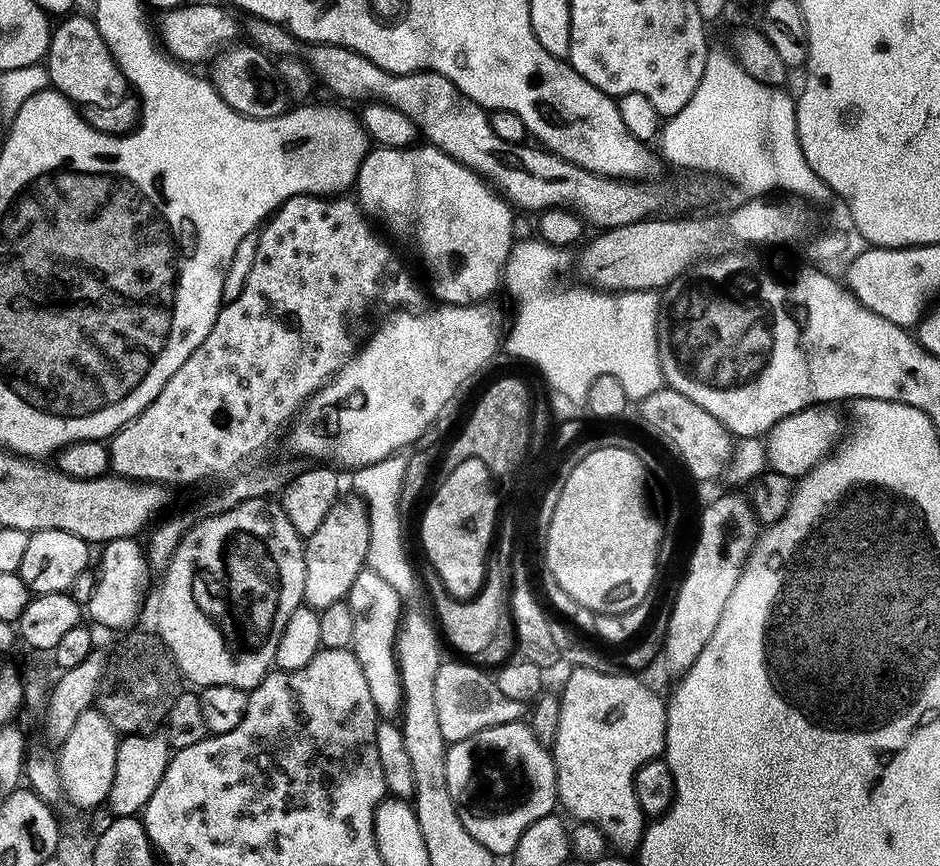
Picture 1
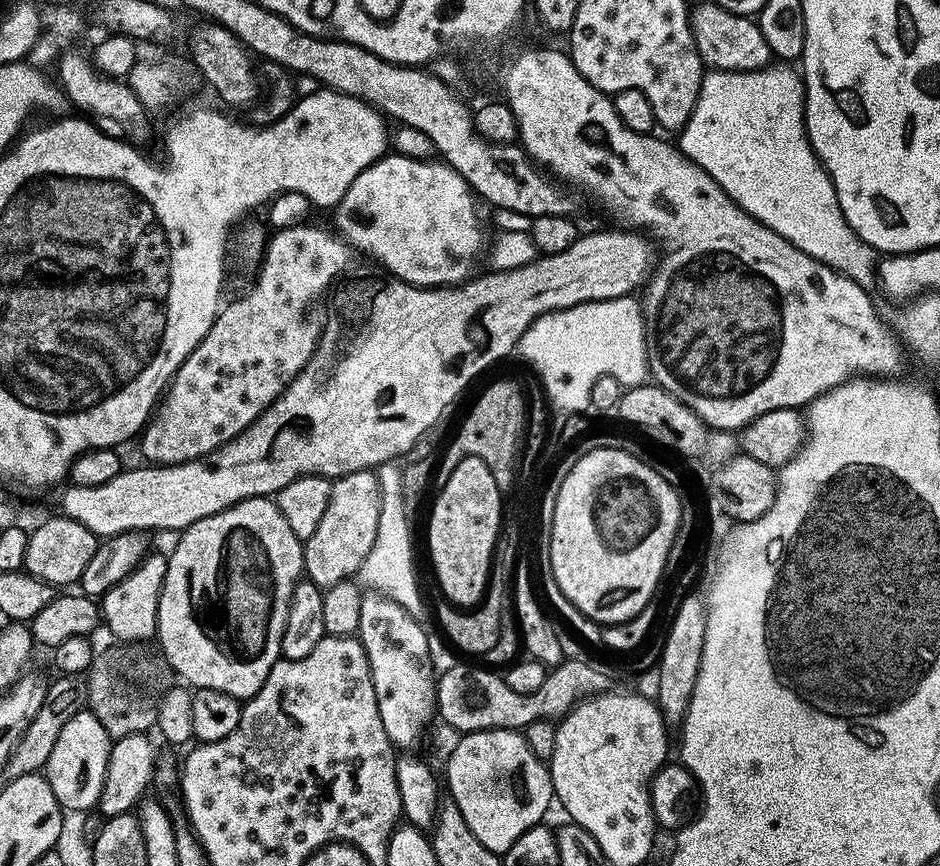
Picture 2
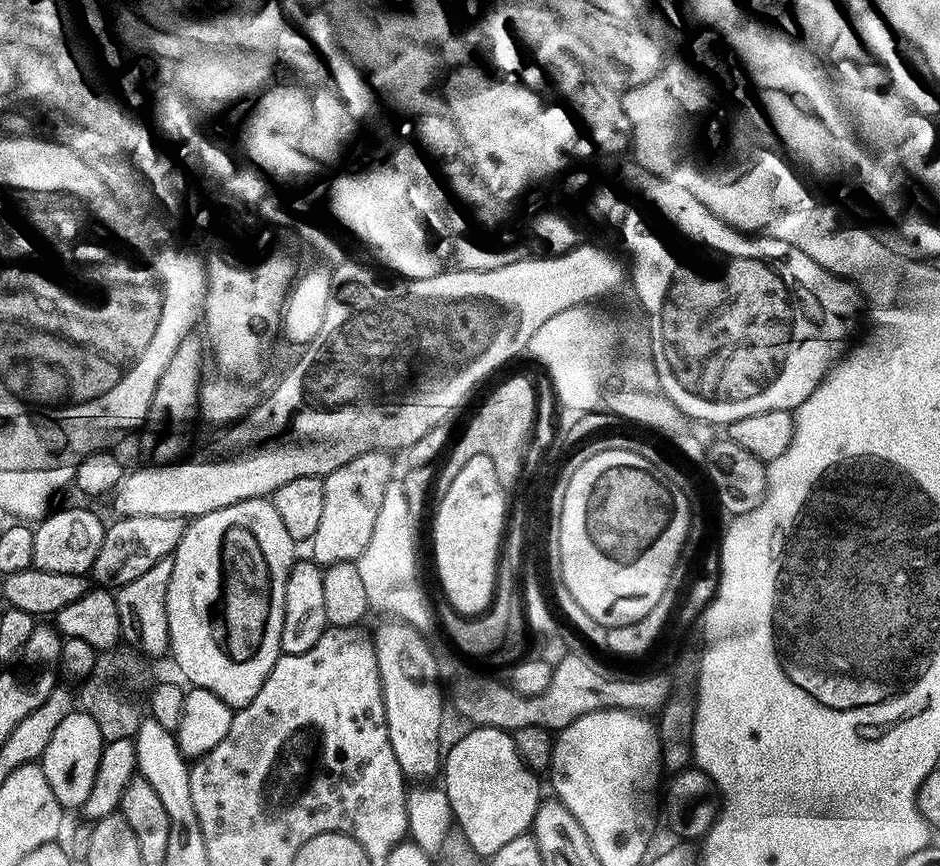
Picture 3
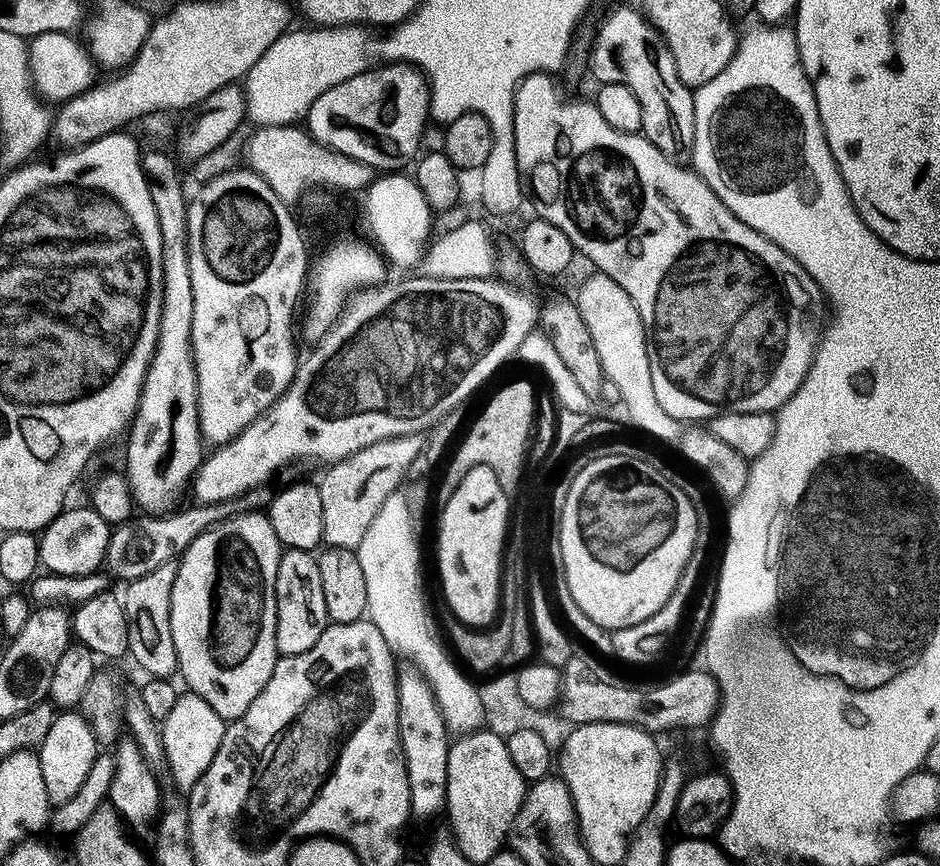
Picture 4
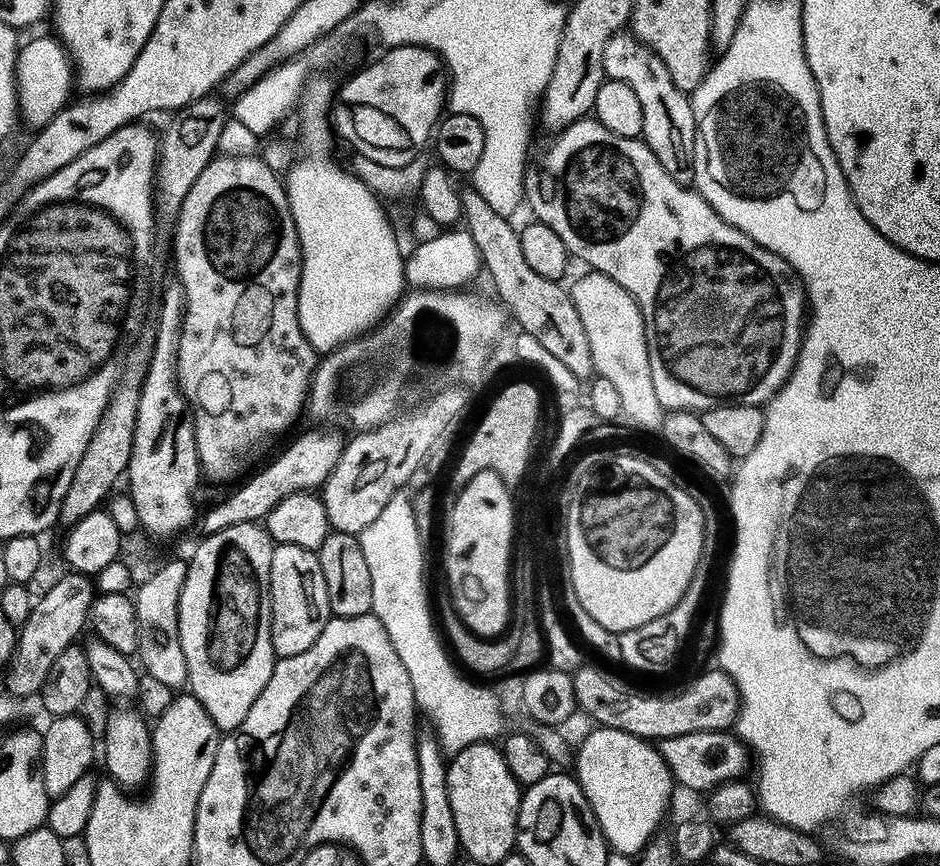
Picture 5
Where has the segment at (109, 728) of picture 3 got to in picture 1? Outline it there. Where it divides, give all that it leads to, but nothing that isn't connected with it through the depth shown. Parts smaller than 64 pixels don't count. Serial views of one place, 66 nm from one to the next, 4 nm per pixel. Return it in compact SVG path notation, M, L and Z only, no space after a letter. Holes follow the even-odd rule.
M149 630L130 637L116 653L111 653L94 707L118 734L151 733L167 721L170 706L174 706L181 691L182 677L176 659L162 638Z

